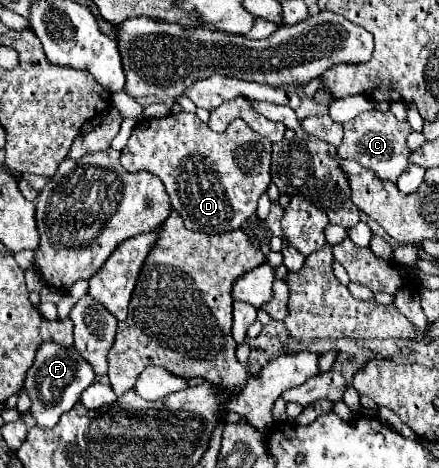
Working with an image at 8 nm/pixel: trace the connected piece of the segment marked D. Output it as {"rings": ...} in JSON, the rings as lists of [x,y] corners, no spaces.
{"rings":[[[177,113],[167,115],[161,119],[143,119],[133,129],[127,145],[121,151],[121,165],[129,173],[149,171],[157,175],[169,193],[173,207],[183,217],[183,223],[191,231],[205,231],[205,233],[225,233],[239,229],[251,215],[257,211],[257,201],[271,183],[269,175],[271,163],[271,141],[263,139],[255,133],[243,119],[235,119],[223,133],[213,133],[209,125],[199,121],[195,113]]]}

